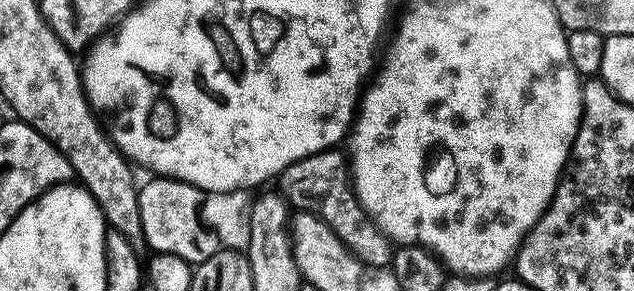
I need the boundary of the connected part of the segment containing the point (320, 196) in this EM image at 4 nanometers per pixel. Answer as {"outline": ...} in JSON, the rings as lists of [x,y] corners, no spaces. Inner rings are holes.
{"outline":[[[338,147],[326,148],[324,152],[309,154],[293,162],[284,172],[279,173],[278,187],[292,209],[308,212],[325,222],[352,255],[358,257],[368,269],[386,268],[393,255],[392,241],[363,209],[355,193],[348,157],[344,153],[342,156],[339,151]]]}

